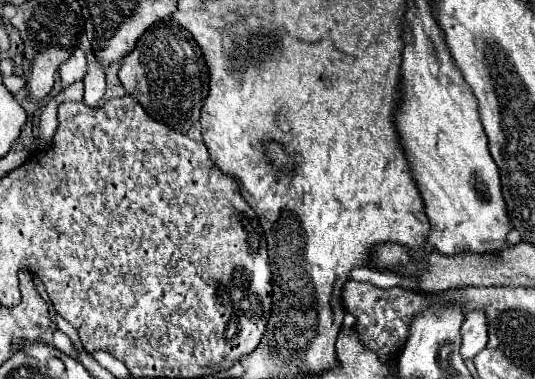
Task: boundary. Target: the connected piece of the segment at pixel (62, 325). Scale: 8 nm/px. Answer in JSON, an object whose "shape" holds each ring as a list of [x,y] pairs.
{"shape":[[[59,314],[56,315],[55,323],[57,325],[57,328],[60,331],[64,332],[70,338],[73,345],[79,351],[85,351],[82,346],[78,333],[72,325],[70,325],[66,320],[64,320]]]}

